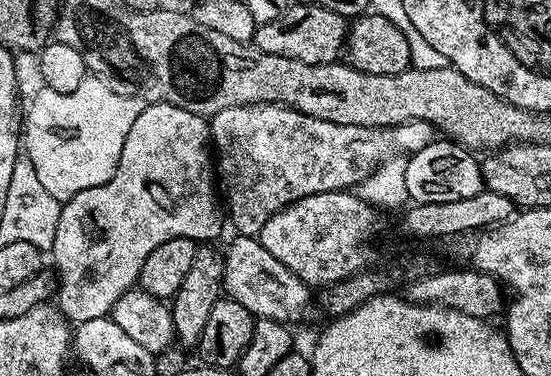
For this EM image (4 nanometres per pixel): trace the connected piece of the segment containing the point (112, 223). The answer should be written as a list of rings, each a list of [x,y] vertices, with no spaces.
[[[170,103],[145,104],[142,115],[138,115],[138,119],[134,119],[134,127],[130,127],[130,135],[126,135],[126,143],[122,143],[122,155],[112,178],[98,187],[78,191],[78,195],[61,204],[50,250],[52,261],[56,264],[54,273],[58,278],[55,304],[64,318],[76,325],[88,319],[107,317],[114,303],[118,303],[126,290],[139,282],[142,263],[146,263],[154,247],[166,243],[166,239],[179,237],[188,237],[197,243],[212,243],[217,240],[215,237],[223,225],[226,221],[214,180],[209,122],[194,111],[186,111]]]

